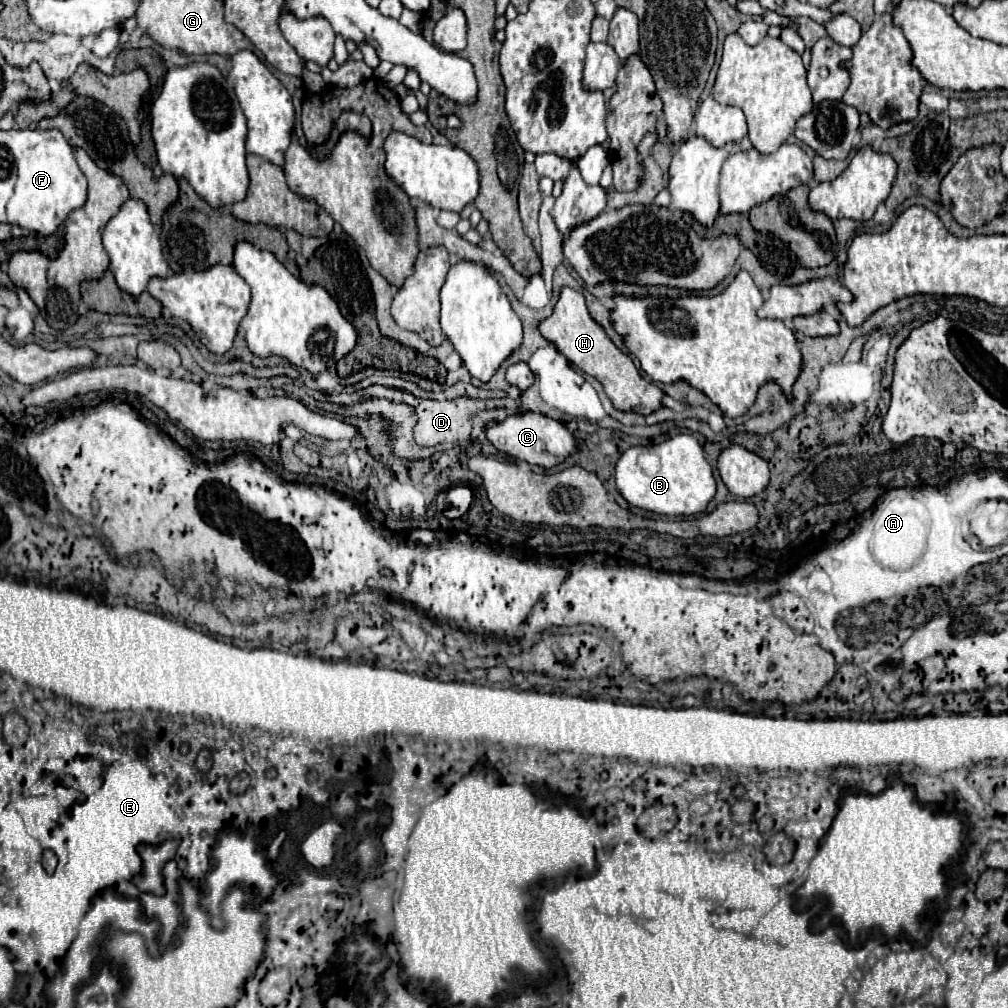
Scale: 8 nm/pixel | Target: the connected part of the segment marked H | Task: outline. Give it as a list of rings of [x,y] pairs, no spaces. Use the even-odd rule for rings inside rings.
[[[564,287],[558,303],[554,307],[554,313],[540,323],[540,333],[542,333],[544,339],[554,343],[556,349],[572,365],[576,365],[580,371],[596,377],[602,383],[608,399],[612,401],[612,405],[616,409],[634,411],[634,413],[640,413],[640,415],[650,415],[650,413],[662,409],[664,391],[656,383],[646,381],[638,373],[634,361],[610,341],[606,331],[590,317],[582,293],[578,293],[570,287]]]

